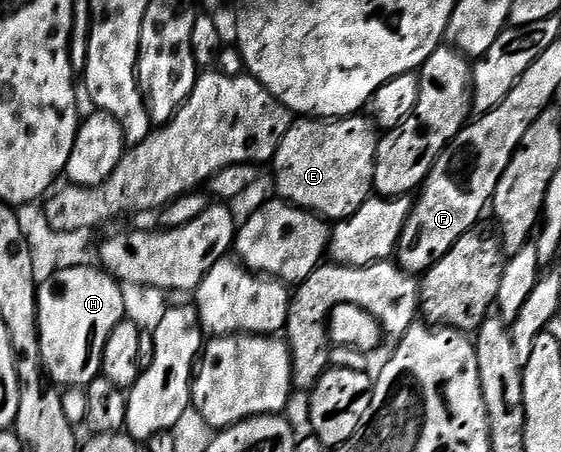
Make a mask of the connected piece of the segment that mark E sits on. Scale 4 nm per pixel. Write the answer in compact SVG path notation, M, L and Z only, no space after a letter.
M361 114L328 122L301 118L290 123L271 161L273 180L277 183L276 195L326 221L347 219L374 195L378 139L378 129Z

